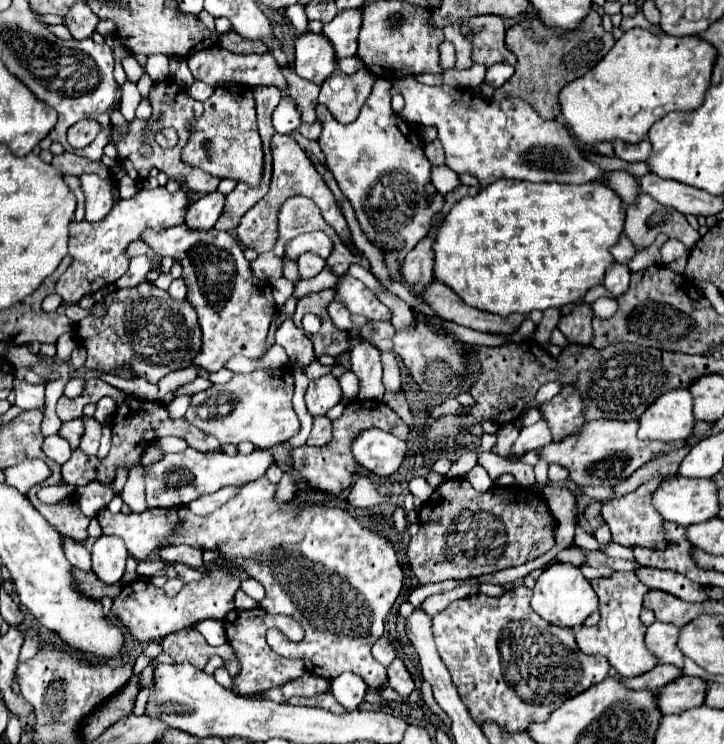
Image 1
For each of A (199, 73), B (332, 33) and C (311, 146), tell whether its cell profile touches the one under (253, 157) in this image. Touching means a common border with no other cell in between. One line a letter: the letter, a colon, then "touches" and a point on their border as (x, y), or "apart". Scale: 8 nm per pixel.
A: touches (235, 83)
B: apart
C: apart

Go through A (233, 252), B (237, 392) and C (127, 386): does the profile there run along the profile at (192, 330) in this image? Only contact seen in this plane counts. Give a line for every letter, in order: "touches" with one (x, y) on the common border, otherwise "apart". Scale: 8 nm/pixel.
A: touches (199, 327)
B: apart
C: touches (147, 380)

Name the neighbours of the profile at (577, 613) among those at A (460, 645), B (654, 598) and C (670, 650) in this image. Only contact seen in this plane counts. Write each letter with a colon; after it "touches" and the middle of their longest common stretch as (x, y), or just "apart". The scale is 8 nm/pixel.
A: touches (543, 618)
B: apart
C: apart

